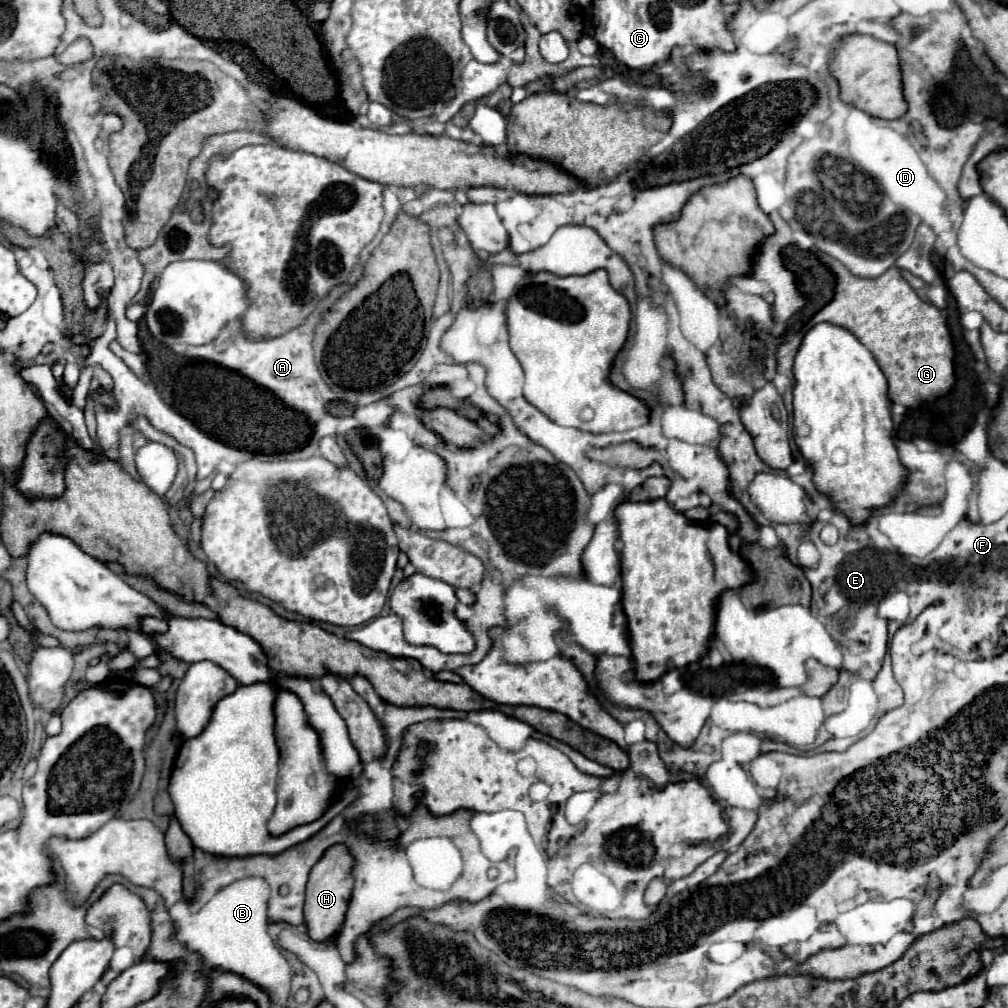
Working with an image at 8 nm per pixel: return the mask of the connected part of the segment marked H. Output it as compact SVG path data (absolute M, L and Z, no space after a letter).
M334 844L326 848L322 858L314 864L308 886L306 886L306 904L304 904L304 918L308 926L308 934L312 940L328 940L332 938L340 928L346 918L354 878L352 878L352 866L354 866L354 856L350 854L346 844Z

